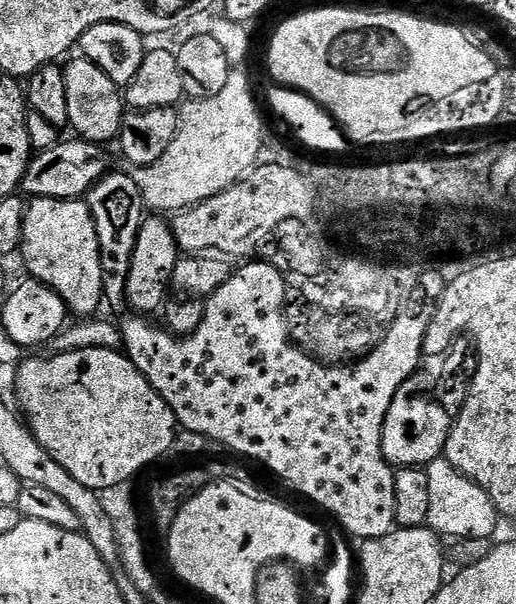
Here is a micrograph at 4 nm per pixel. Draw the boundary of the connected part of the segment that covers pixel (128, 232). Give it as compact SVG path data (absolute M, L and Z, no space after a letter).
M109 172L85 195L87 207L91 209L97 228L101 268L103 269L103 292L108 303L124 301L127 277L131 267L131 253L145 217L143 197L134 177L130 173L115 173Z

